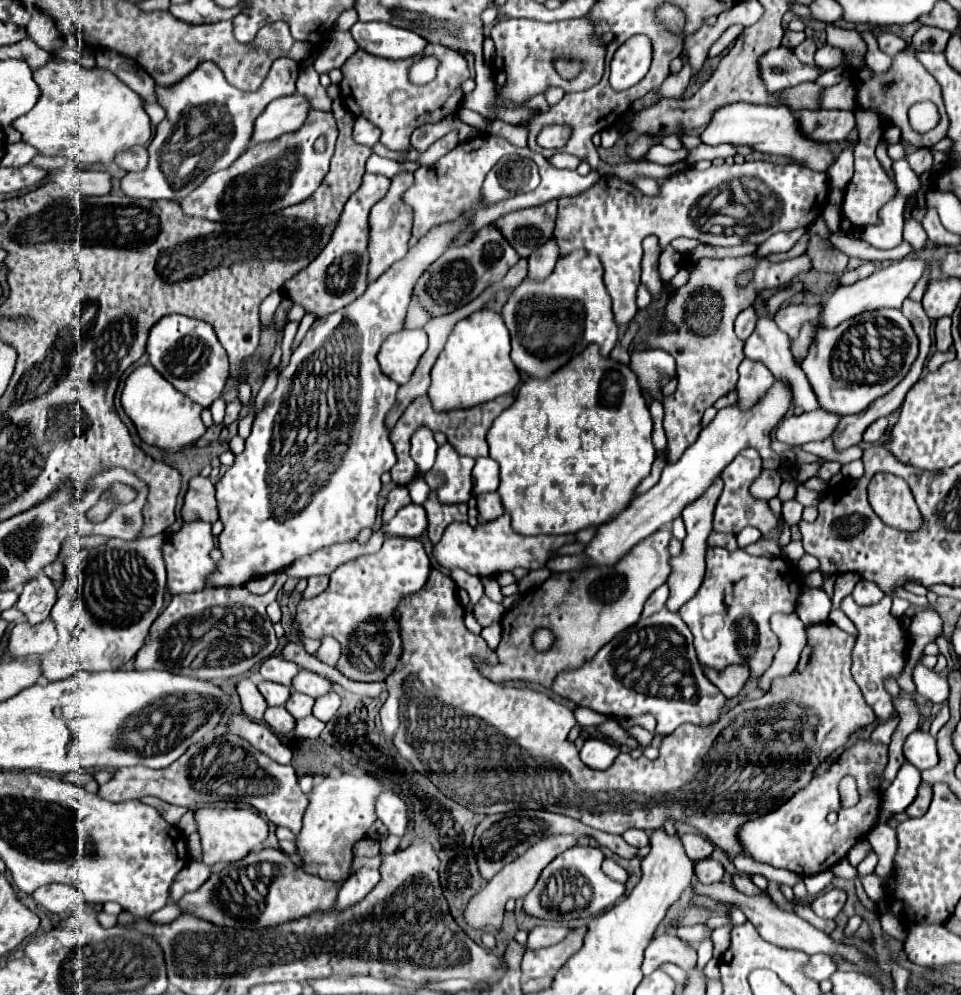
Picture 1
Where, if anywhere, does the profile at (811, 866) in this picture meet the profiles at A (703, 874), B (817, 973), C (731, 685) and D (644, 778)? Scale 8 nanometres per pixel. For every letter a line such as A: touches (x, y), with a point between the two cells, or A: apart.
A: apart
B: apart
C: apart
D: touches (767, 814)

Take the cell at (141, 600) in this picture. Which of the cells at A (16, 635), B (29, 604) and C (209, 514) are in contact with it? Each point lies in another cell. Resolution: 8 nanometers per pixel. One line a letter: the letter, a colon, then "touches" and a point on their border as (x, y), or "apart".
A: touches (54, 624)
B: touches (55, 602)
C: apart

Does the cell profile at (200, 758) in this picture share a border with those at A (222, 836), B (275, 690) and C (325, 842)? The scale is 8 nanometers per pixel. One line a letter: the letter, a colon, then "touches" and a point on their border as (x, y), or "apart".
A: touches (205, 806)
B: apart
C: touches (303, 814)

